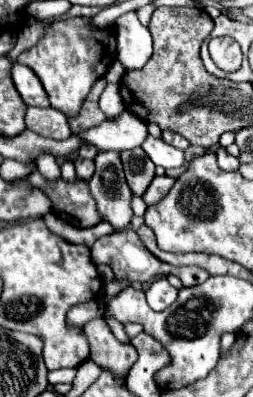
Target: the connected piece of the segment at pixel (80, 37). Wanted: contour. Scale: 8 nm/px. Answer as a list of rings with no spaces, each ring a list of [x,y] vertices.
[[[74,17],[50,23],[46,27],[46,33],[38,39],[38,43],[32,49],[20,53],[18,63],[28,65],[38,75],[54,109],[62,111],[64,115],[76,115],[96,79],[104,77],[114,59],[116,59],[114,29],[96,29],[92,25],[92,19]]]

